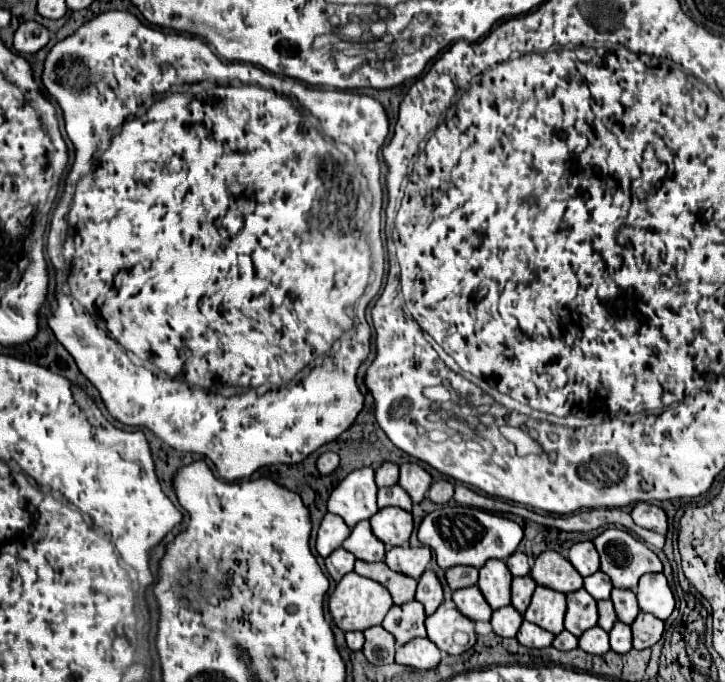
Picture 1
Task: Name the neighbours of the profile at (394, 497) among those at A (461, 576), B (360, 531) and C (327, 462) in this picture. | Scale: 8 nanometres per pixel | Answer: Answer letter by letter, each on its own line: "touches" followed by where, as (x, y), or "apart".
A: apart
B: apart
C: apart

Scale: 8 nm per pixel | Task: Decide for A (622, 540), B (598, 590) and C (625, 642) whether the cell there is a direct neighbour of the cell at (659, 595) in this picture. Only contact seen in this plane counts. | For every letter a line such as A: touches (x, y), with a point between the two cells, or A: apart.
A: touches (644, 574)
B: apart
C: apart

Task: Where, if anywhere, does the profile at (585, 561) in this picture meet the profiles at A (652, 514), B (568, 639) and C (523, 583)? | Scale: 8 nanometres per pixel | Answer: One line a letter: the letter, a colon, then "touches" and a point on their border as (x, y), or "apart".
A: apart
B: apart
C: apart

